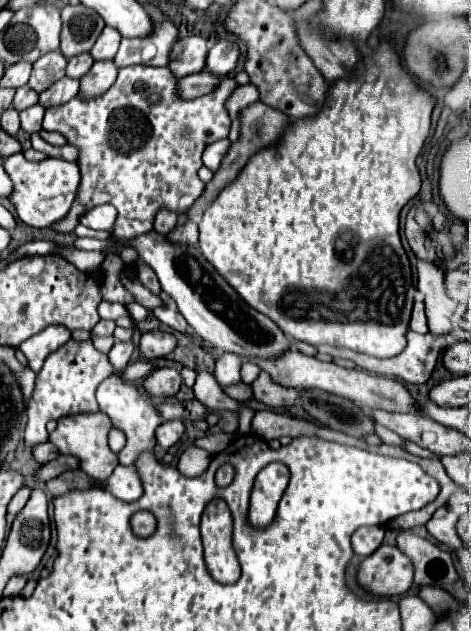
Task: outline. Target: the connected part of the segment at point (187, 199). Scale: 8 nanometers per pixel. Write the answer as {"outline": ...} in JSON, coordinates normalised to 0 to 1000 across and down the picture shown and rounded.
{"outline":[[[278,103],[253,109],[248,128],[219,151],[197,157],[159,154],[134,166],[100,173],[91,204],[134,211],[142,217],[142,227],[168,233],[163,261],[172,268],[176,287],[176,300],[163,303],[151,338],[142,338],[142,344],[125,350],[125,357],[113,357],[113,363],[130,369],[155,366],[176,338],[185,338],[202,325],[231,322],[248,331],[248,350],[240,357],[236,376],[270,382],[287,376],[287,369],[312,369],[312,363],[325,363],[325,344],[346,325],[355,325],[355,331],[372,338],[380,338],[380,331],[406,328],[435,303],[435,290],[418,281],[418,271],[431,261],[427,242],[439,230],[486,214],[490,189],[478,163],[503,138],[507,132],[495,122],[482,122],[473,125],[473,135],[465,135],[465,141],[456,141],[452,147],[397,160],[380,151],[380,125],[359,106]]]}

